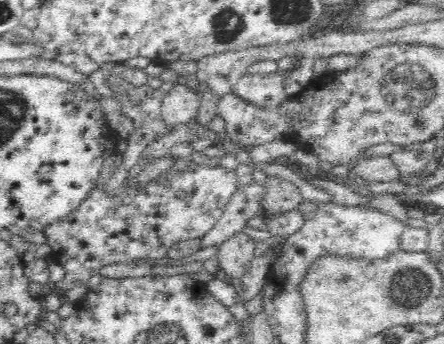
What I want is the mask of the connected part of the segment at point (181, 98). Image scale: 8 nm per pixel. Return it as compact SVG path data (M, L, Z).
M181 80L163 95L159 116L170 129L199 120L203 105L197 91L188 88Z

